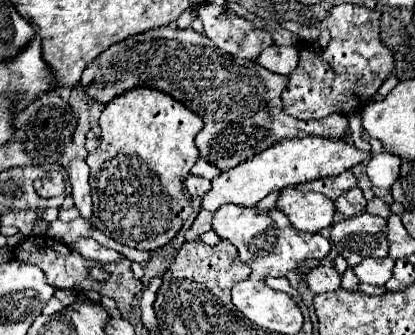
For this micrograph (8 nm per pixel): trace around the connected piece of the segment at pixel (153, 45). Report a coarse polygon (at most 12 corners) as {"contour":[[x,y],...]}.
{"contour":[[158,27],[108,47],[86,93],[136,87],[202,117],[200,157],[228,171],[284,137],[348,119],[286,115],[288,77]]}

